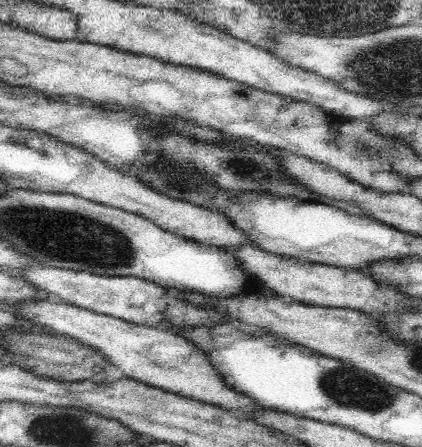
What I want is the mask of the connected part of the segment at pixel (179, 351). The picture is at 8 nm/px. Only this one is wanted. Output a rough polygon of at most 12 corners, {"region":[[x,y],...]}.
{"region":[[62,301],[22,318],[95,349],[134,379],[239,416],[262,408],[208,353],[161,327]]}

